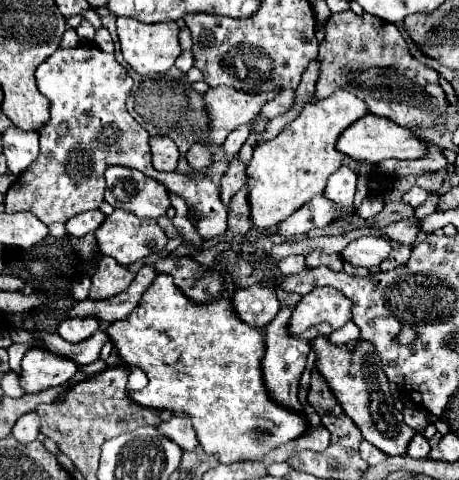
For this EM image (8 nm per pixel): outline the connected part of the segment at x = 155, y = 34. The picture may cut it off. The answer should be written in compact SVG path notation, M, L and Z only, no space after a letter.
M117 17L117 35L121 43L121 53L131 69L135 69L139 75L149 75L149 73L165 73L169 67L173 67L175 59L181 53L179 47L179 27L177 23L141 23L137 19L127 19L127 17Z

